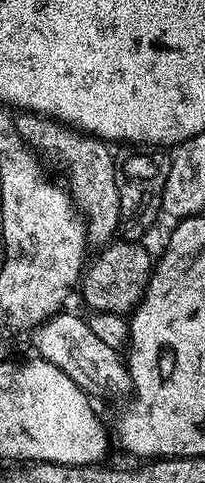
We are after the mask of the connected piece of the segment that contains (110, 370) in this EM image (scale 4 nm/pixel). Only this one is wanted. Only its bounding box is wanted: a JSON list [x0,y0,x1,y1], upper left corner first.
[34,312,131,397]

